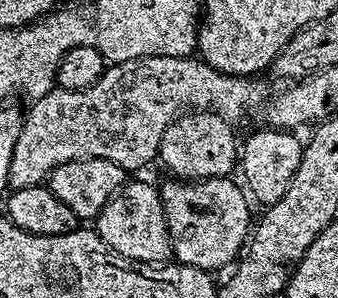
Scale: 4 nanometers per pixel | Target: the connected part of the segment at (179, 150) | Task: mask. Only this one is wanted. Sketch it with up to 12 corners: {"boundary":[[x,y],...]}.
{"boundary":[[185,111],[166,127],[159,164],[185,182],[238,165],[233,126]]}

